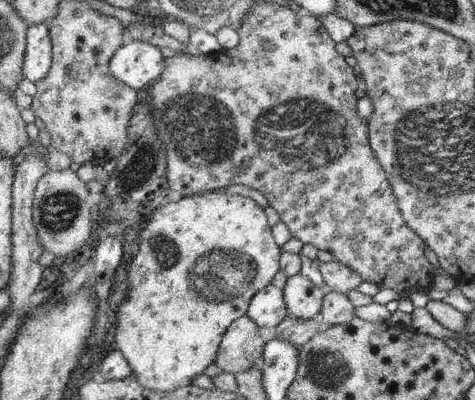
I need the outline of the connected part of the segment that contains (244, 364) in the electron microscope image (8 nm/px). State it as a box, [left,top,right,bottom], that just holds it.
[214,315,265,373]

